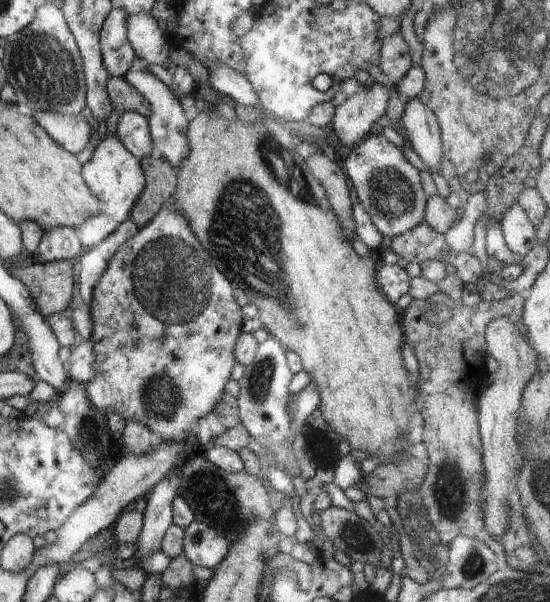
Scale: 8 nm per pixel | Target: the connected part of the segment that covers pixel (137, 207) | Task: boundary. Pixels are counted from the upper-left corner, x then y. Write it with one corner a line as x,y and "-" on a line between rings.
148,155
140,160
145,187
130,211
130,220
139,228
146,226
168,206
177,187
177,173
164,157

